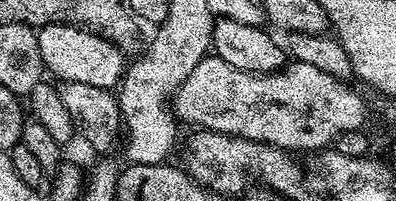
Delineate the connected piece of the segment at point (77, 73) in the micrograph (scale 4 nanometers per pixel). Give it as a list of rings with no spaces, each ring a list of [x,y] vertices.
[[[45,25],[38,30],[39,46],[41,47],[41,59],[44,70],[60,82],[72,81],[73,83],[89,83],[93,87],[114,90],[123,80],[125,72],[124,50],[118,49],[112,41],[106,41],[100,33],[92,33],[81,25]]]

